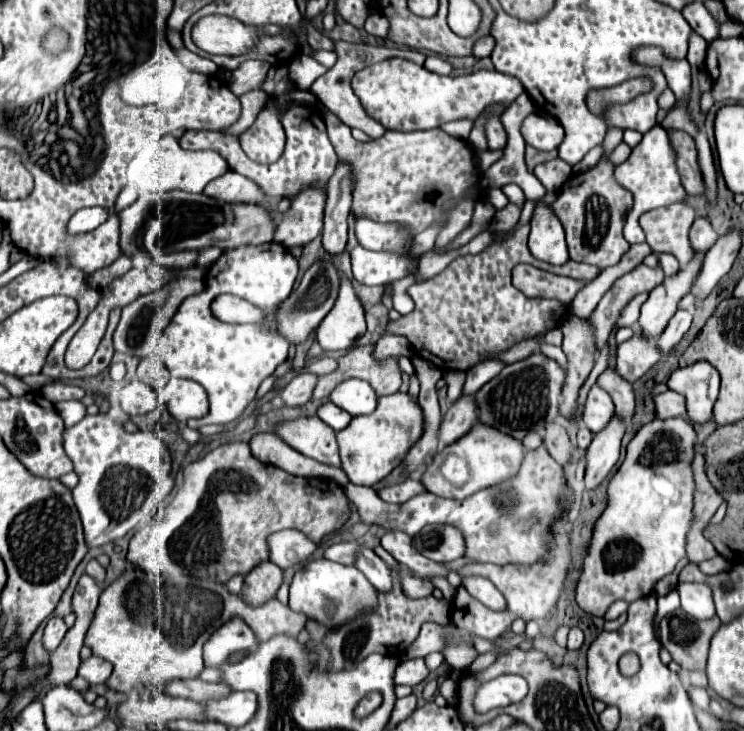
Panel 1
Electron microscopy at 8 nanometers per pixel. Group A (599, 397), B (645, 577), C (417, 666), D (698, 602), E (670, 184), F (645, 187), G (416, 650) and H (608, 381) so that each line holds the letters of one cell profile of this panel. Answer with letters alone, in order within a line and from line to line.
A
B
C
D
E F
G
H

